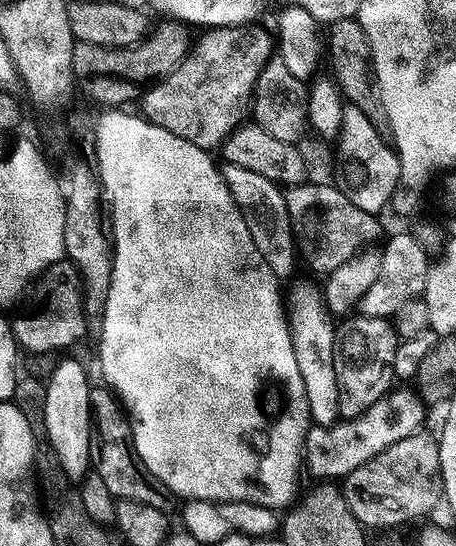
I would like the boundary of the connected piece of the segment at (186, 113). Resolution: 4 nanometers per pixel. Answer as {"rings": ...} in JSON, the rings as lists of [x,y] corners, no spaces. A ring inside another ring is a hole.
{"rings":[[[256,26],[205,30],[197,43],[195,40],[188,56],[170,74],[147,88],[149,91],[144,95],[142,108],[144,118],[174,133],[174,137],[190,141],[190,145],[198,145],[203,151],[211,152],[212,147],[219,148],[245,122],[250,111],[252,91],[274,51],[269,32],[267,35]]]}

